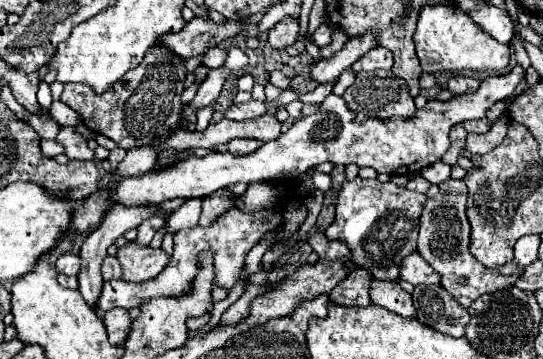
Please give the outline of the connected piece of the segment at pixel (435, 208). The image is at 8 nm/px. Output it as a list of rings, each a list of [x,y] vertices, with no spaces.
[[[448,179],[444,183],[440,183],[440,191],[436,197],[432,197],[426,205],[424,211],[420,215],[420,233],[418,233],[418,253],[434,267],[434,271],[442,277],[442,287],[462,305],[462,307],[470,307],[480,295],[484,293],[494,293],[498,289],[504,287],[512,287],[516,283],[516,279],[520,277],[522,271],[516,269],[516,263],[508,263],[502,269],[496,271],[488,271],[486,267],[480,267],[480,263],[476,263],[476,259],[472,257],[468,243],[470,243],[470,223],[466,219],[466,185],[462,181],[456,179]]]

